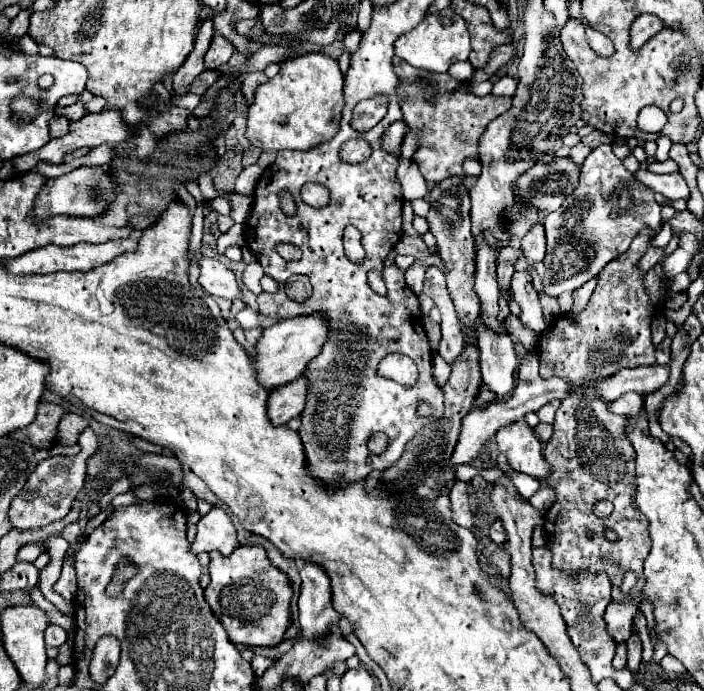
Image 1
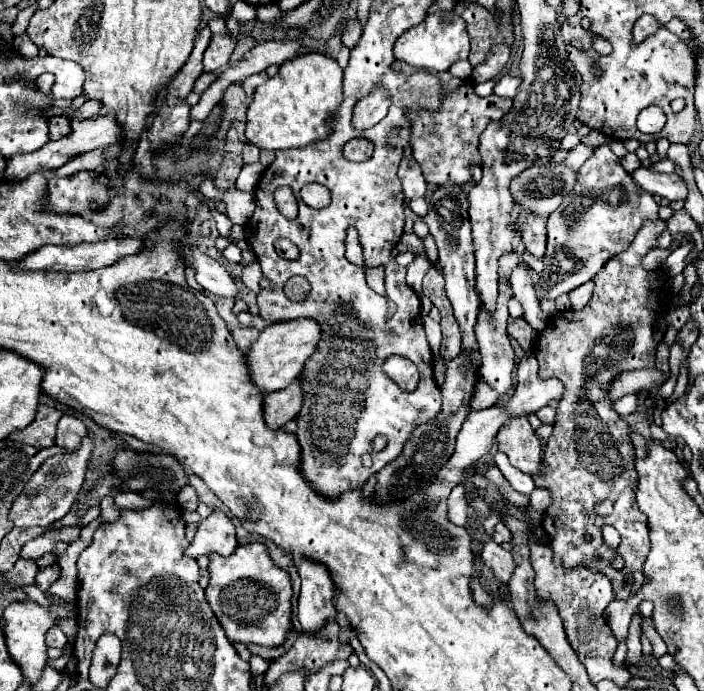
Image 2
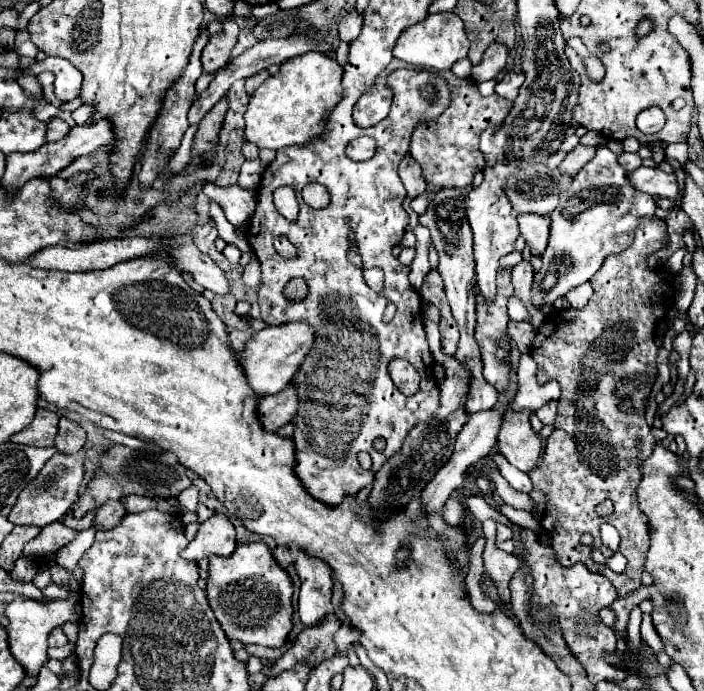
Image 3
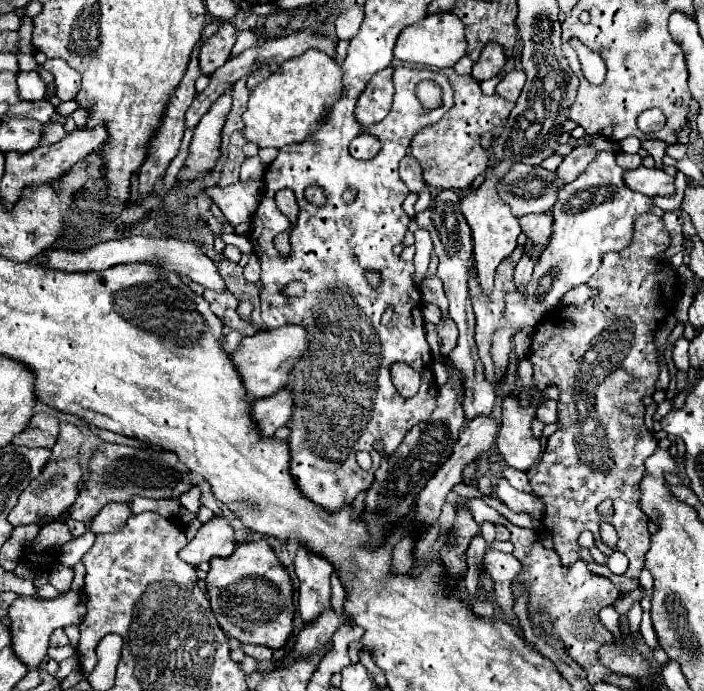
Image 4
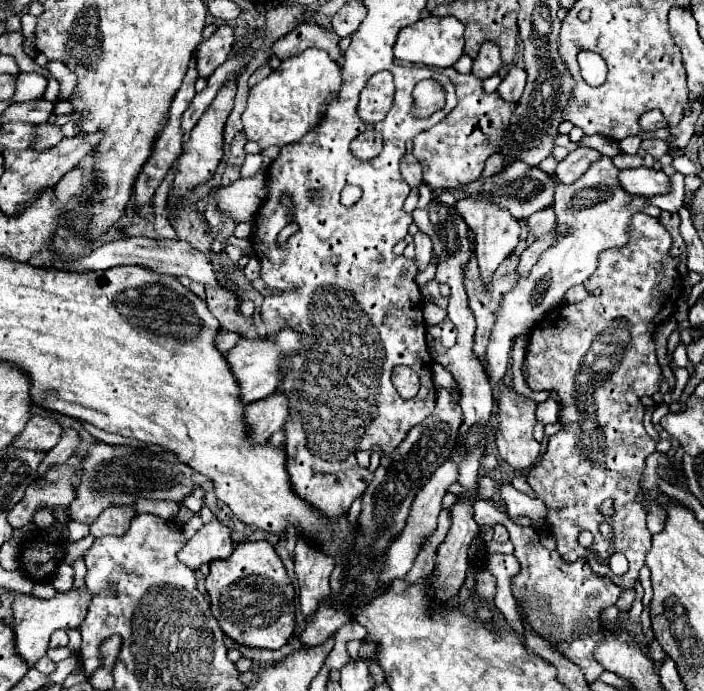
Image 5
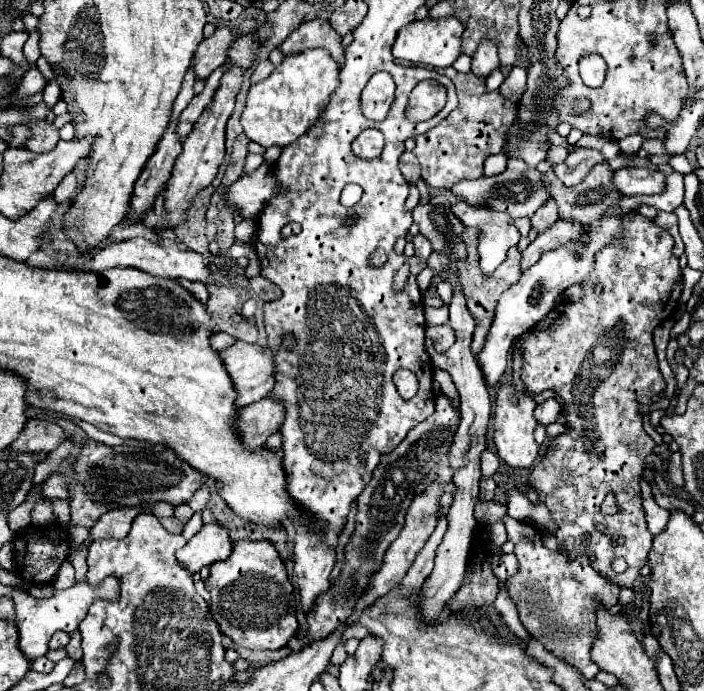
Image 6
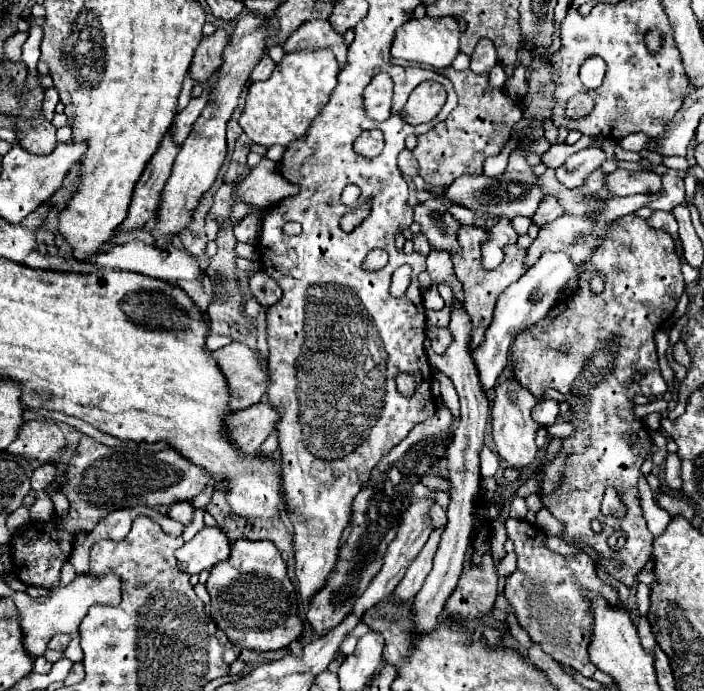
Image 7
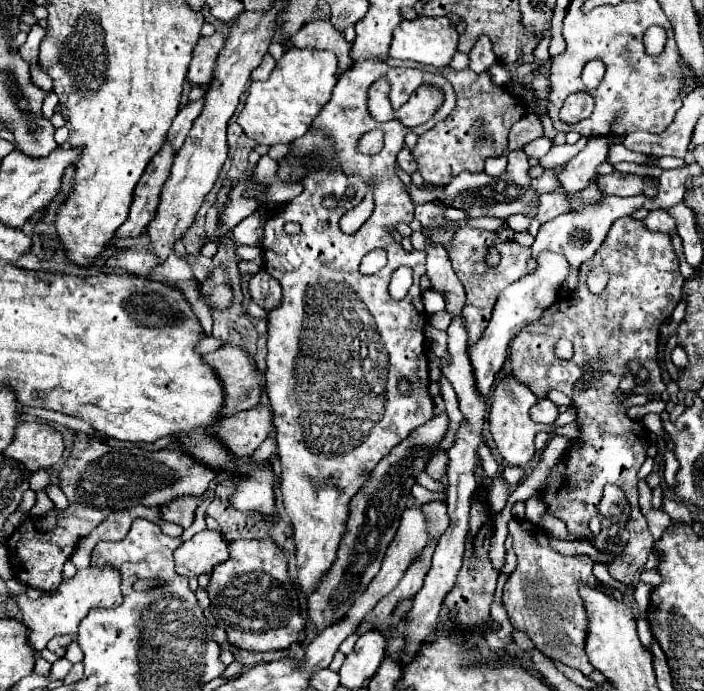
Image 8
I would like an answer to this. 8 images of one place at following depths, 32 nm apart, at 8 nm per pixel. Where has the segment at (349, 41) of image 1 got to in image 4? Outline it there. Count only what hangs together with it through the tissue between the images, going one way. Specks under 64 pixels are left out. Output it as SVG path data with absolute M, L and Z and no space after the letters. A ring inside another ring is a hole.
M356 4L350 6L350 8L344 8L342 14L336 18L336 32L338 32L338 38L342 38L342 40L354 38L356 32L360 30L362 18L364 18L364 10L358 8Z

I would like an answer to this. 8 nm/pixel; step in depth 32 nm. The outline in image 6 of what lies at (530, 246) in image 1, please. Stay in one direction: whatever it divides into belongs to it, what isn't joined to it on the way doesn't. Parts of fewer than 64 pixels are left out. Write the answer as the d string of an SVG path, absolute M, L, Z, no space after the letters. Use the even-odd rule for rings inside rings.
M548 200L548 204L544 204L544 208L538 208L536 214L530 218L530 224L532 224L532 230L536 230L540 234L540 232L548 230L556 220L558 220L556 204L554 204L554 200Z

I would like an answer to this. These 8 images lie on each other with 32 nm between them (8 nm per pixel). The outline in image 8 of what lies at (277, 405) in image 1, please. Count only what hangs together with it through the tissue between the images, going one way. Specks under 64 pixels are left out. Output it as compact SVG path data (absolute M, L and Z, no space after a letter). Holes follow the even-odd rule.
M260 402L250 410L222 418L214 432L236 456L250 458L256 452L256 448L268 438L272 426L274 412L266 402Z

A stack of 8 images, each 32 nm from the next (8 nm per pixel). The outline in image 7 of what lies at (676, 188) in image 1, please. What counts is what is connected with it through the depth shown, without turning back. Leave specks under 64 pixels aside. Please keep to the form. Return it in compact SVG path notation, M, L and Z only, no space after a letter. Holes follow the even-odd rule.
M614 170L608 174L608 188L614 196L632 196L632 194L656 194L662 188L662 176L652 170Z

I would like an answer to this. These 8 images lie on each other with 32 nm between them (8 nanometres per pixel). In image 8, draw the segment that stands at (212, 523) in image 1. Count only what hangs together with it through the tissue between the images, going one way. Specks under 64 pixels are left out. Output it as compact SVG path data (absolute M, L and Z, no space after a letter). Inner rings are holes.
M202 530L192 540L184 542L174 550L176 572L182 576L200 576L202 572L210 574L212 568L228 560L228 542L220 532Z

